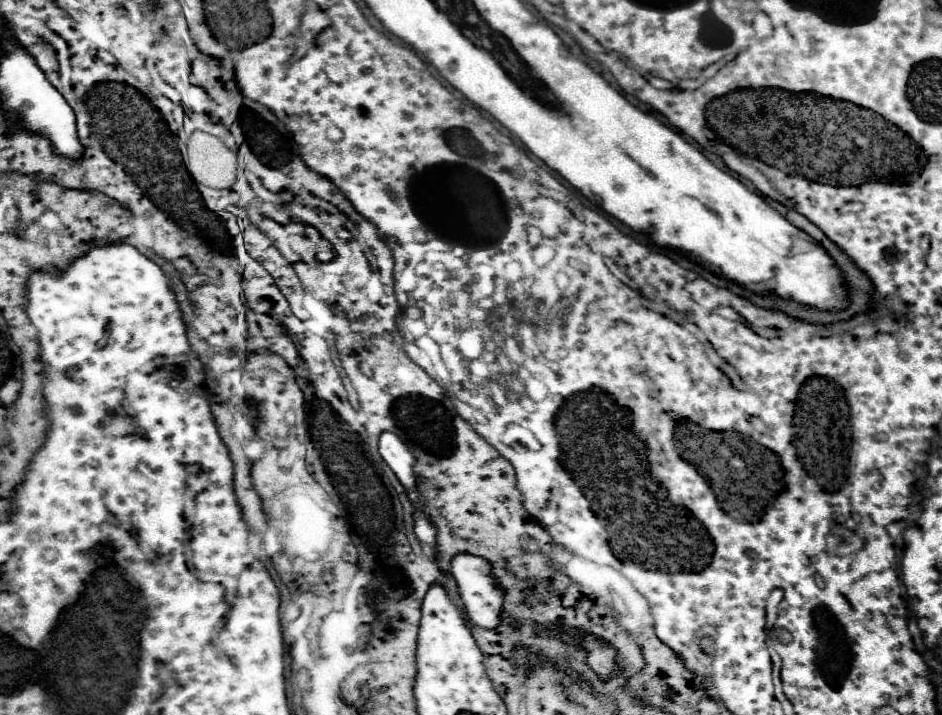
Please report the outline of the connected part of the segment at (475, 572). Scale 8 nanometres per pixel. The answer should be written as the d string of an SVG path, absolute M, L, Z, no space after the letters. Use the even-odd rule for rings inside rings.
M457 554L451 574L459 584L467 616L481 628L497 628L503 592L497 592L495 579L489 574L489 564L473 554Z

